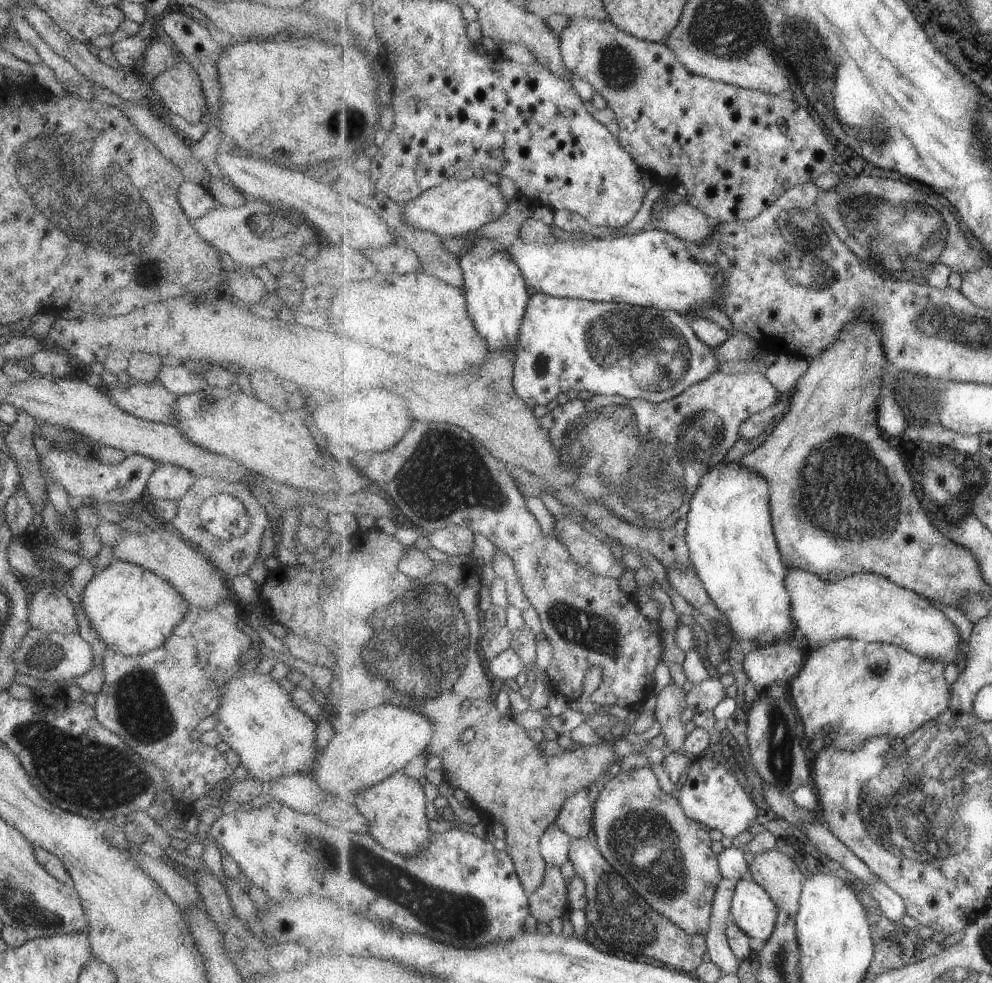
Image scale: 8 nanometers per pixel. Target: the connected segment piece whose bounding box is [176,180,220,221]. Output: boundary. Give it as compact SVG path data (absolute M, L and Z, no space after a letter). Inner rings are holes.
M187 180L179 184L176 197L181 210L190 221L197 220L210 210L220 206L219 202L204 188Z

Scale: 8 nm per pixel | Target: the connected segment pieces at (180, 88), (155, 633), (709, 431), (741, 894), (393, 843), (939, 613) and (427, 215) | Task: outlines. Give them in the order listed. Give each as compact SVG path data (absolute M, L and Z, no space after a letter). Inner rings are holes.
M185 60L154 76L151 87L167 110L178 114L185 122L197 124L207 113L198 74Z
M112 559L105 565L105 568L97 572L86 583L81 593L81 600L85 616L91 623L91 628L95 630L99 640L103 642L106 648L111 648L113 652L119 652L123 655L139 655L154 648L171 636L171 630L183 620L189 604L186 600L163 578L159 578L146 568L141 568L137 564L125 560Z
M749 371L747 373L723 374L723 372L713 372L713 374L693 386L687 388L685 392L679 394L671 400L663 403L649 402L645 399L628 399L621 395L593 395L588 401L573 399L566 404L557 405L552 411L549 411L544 417L541 417L542 426L550 432L551 439L555 448L559 450L559 456L566 464L571 464L579 468L579 476L571 488L575 491L585 494L591 502L601 502L609 512L615 512L619 518L629 520L631 524L638 526L647 526L647 528L672 528L673 524L679 519L684 518L688 512L691 512L691 500L702 482L703 476L706 476L711 466L723 463L729 450L735 446L735 442L740 438L740 430L743 422L750 416L758 412L767 410L772 404L779 402L780 395L775 384L767 378L763 372Z
M751 877L736 882L733 916L739 928L751 938L768 941L775 932L779 910L770 893Z
M401 770L365 790L356 794L353 799L359 812L367 817L371 824L371 834L385 848L401 856L419 856L429 848L431 828L427 818L427 798L425 788L418 779L412 778Z
M789 566L786 585L791 593L791 614L813 648L837 638L855 638L894 644L929 660L943 660L945 664L955 663L961 656L963 636L957 624L951 622L943 610L933 606L927 597L903 588L885 576L863 572L831 582L823 580L819 574Z
M473 176L466 180L456 180L454 177L431 190L423 192L418 199L411 200L403 207L403 218L409 226L417 230L429 230L439 234L441 238L458 237L459 235L472 233L483 228L492 220L503 216L509 208L509 200L505 200L500 185L493 186L483 178Z

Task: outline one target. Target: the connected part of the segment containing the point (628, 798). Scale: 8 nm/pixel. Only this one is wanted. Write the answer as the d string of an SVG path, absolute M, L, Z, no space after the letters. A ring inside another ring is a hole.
M651 767L621 771L608 781L595 802L593 837L611 866L626 877L657 912L663 913L679 928L689 934L707 935L715 894L724 879L718 854L711 848L711 828L686 815L679 798L661 788Z

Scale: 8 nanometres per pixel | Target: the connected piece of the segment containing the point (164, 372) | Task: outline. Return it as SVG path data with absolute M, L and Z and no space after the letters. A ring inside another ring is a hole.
M182 364L173 367L161 366L154 382L159 383L165 390L175 395L197 392L197 390L203 390L208 386L201 376L185 369Z

